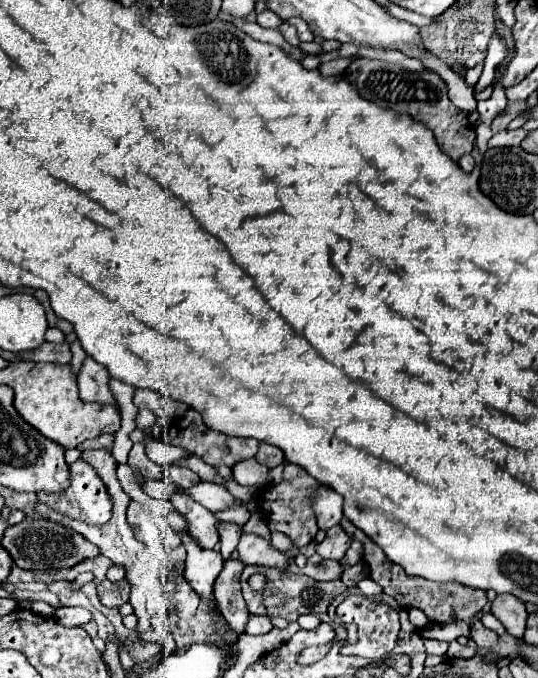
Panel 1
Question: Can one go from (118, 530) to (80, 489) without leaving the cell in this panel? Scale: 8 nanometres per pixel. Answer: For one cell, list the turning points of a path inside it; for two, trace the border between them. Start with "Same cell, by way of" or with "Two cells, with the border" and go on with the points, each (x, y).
Two cells, with the border (66, 515), (94, 526), (104, 526), (112, 517), (112, 503), (109, 493), (107, 493), (107, 488), (99, 475), (97, 475), (95, 469), (87, 463)

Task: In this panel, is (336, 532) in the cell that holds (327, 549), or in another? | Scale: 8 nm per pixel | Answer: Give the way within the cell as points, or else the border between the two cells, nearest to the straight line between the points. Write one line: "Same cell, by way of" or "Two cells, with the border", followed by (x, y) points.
Same cell, by way of (331, 541)

